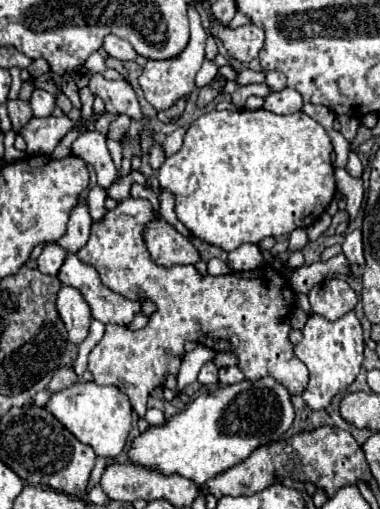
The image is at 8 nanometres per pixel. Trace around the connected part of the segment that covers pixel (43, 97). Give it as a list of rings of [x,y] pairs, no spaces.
[[[34,90],[32,98],[30,98],[30,106],[32,106],[32,112],[34,116],[50,116],[56,102],[54,102],[54,94],[46,92],[46,90]]]

